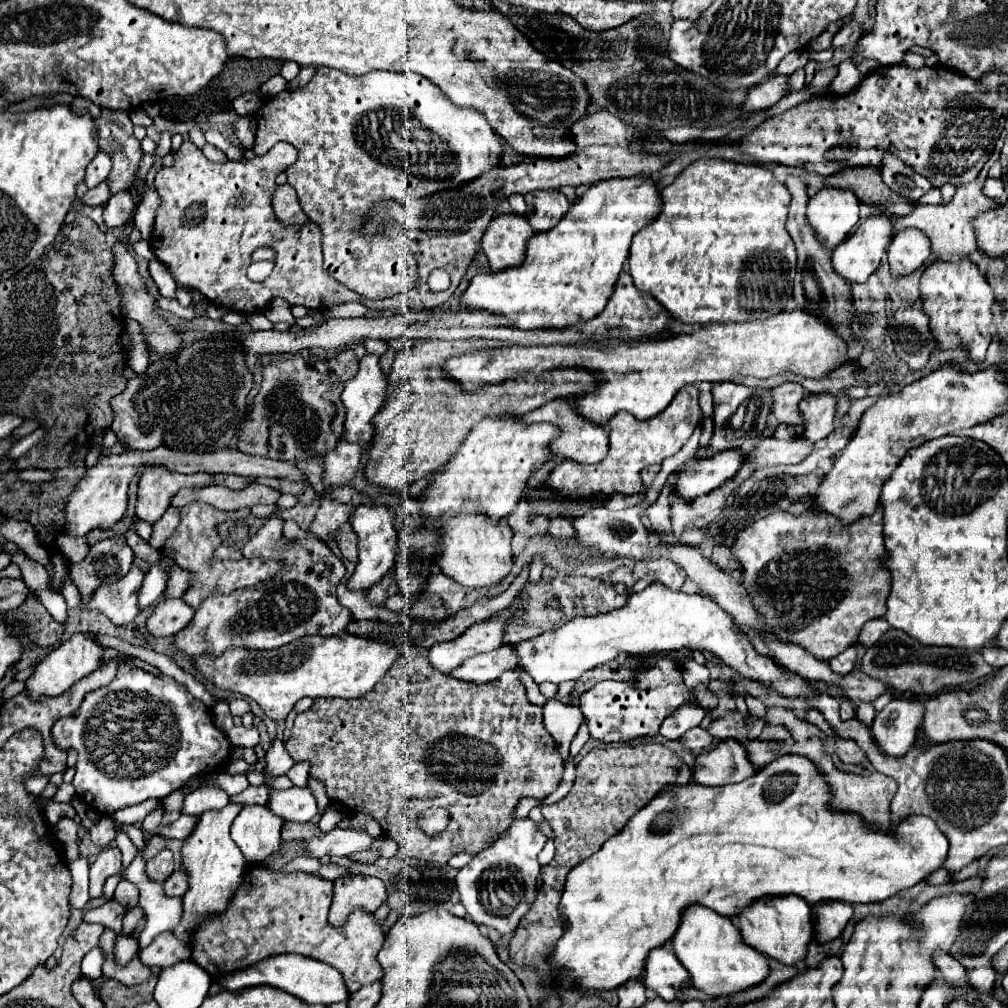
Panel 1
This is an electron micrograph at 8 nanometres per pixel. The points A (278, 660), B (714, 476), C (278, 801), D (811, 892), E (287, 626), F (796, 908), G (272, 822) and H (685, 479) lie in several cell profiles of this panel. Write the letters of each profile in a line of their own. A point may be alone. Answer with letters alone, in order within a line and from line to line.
A
B H
C
D
E
F
G

